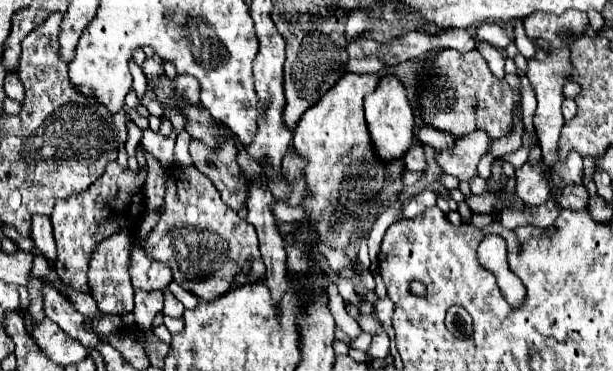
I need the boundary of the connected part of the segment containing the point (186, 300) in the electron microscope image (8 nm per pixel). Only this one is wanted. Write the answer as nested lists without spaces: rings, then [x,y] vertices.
[[[171,282],[171,284],[169,284],[169,290],[171,290],[173,296],[175,296],[185,308],[189,308],[189,310],[193,310],[193,306],[197,306],[197,302],[199,302],[199,298],[197,298],[195,294],[189,294],[189,292],[183,290],[177,282]]]

